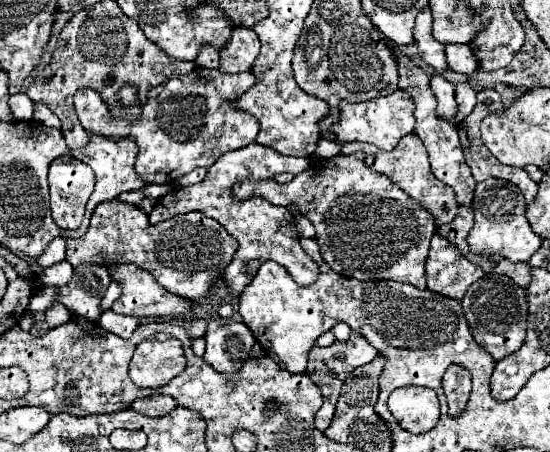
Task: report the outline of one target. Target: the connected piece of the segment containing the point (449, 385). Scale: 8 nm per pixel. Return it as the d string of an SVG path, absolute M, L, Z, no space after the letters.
M452 365L442 381L442 389L448 399L450 415L458 417L462 409L466 407L468 395L470 395L470 373L458 365Z

